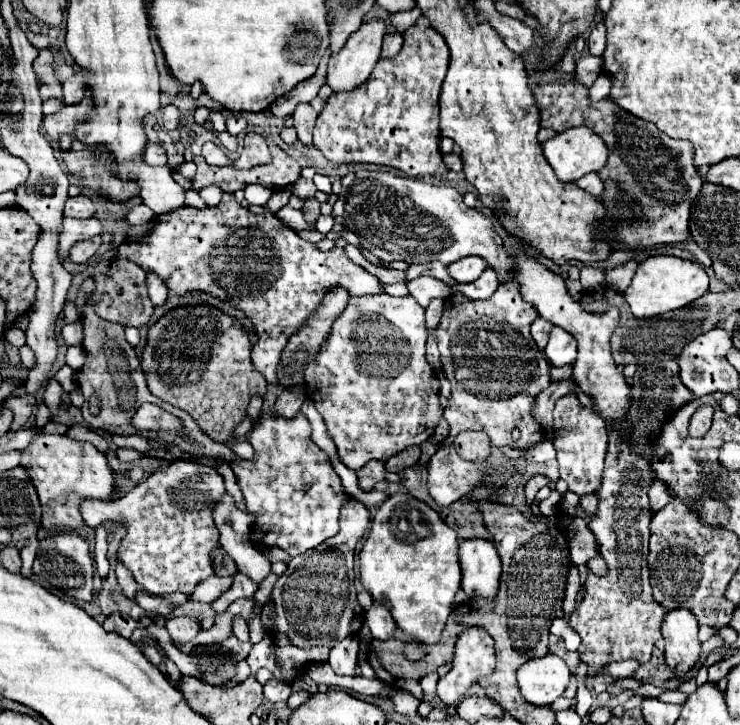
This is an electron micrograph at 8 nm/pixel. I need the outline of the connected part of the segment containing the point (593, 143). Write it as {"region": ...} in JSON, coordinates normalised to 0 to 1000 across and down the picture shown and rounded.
{"region":[[[766,178],[736,194],[736,219],[758,250],[777,250],[820,225],[820,200],[799,178]]]}

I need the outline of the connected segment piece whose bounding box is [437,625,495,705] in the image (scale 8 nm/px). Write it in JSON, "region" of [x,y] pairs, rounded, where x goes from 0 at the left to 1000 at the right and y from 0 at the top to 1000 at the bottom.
{"region":[[[628,865],[628,870],[620,876],[612,903],[609,926],[593,937],[591,942],[591,959],[601,972],[618,972],[623,961],[647,939],[647,934],[664,931],[669,923],[669,903],[666,903],[666,884],[664,876],[653,865]]]}

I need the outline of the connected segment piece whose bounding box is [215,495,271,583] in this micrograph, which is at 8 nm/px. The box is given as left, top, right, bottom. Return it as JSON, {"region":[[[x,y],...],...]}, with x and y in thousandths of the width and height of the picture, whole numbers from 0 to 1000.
{"region":[[[304,683],[291,699],[291,724],[299,735],[299,754],[307,760],[307,766],[315,768],[320,785],[328,793],[345,804],[353,804],[353,799],[364,793],[366,777],[339,752],[336,727],[343,717],[342,710],[328,708],[318,699],[312,683]]]}

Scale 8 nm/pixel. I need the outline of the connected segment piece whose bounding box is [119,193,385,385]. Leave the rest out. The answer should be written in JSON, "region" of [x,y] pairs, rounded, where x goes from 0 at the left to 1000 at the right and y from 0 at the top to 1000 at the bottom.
{"region":[[[304,266],[293,286],[245,286],[215,297],[199,330],[169,332],[161,341],[161,354],[209,374],[242,407],[266,399],[288,404],[331,429],[350,462],[350,470],[339,481],[339,501],[364,531],[377,531],[374,509],[388,468],[415,446],[415,437],[431,426],[447,399],[464,396],[480,410],[520,404],[518,390],[491,368],[474,363],[461,341],[431,346],[374,297],[342,297],[312,266]]]}

